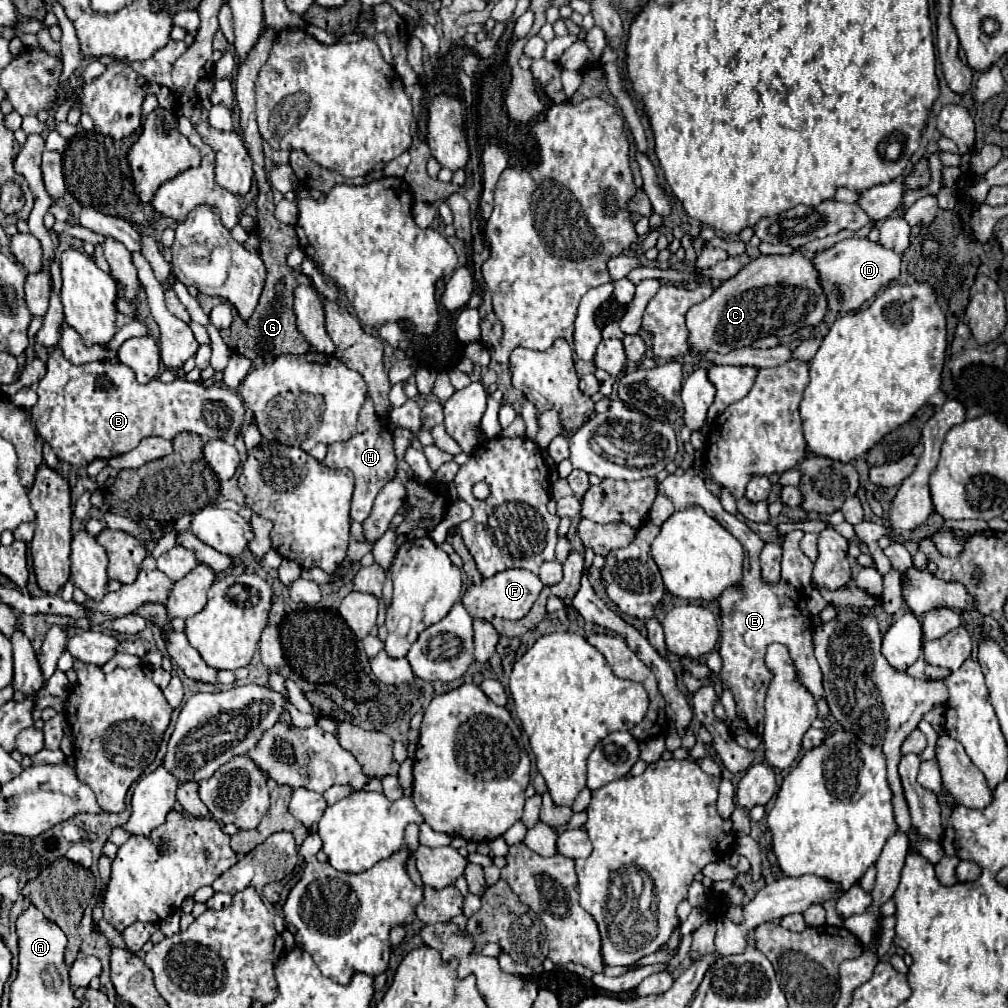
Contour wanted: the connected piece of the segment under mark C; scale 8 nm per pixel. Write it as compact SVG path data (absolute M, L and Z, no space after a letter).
M802 252L760 254L736 278L722 282L716 292L692 306L686 314L688 346L694 354L728 354L734 348L752 346L754 340L794 334L804 326L818 326L828 312L828 300L812 258Z

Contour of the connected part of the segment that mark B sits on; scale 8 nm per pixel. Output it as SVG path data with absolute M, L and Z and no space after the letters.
M56 348L56 350L50 354L50 358L48 358L48 372L46 372L46 376L38 382L36 394L38 394L38 402L36 402L36 406L30 410L30 416L32 416L32 420L34 420L36 428L38 428L38 434L52 446L52 450L54 450L54 454L58 456L60 462L66 460L66 462L72 464L72 466L86 466L86 464L90 464L90 462L96 460L96 458L106 458L106 460L108 460L108 458L126 454L128 450L136 448L136 446L140 444L140 440L150 438L150 436L160 436L160 438L172 440L172 438L174 438L176 434L180 434L180 432L194 432L194 434L198 434L198 436L204 438L204 440L230 440L230 442L232 442L236 436L242 434L242 430L244 430L244 426L246 426L246 418L244 418L246 408L244 408L244 402L242 402L242 398L240 398L234 390L230 390L230 388L224 388L224 386L206 388L206 386L202 386L200 382L188 382L186 378L176 378L176 380L170 382L170 384L162 384L160 380L152 380L150 384L138 384L136 378L134 378L134 372L132 372L128 366L120 364L120 362L116 362L116 364L112 364L112 362L88 362L88 364L82 364L82 366L74 366L74 364L70 364L70 362L60 354L58 348Z

